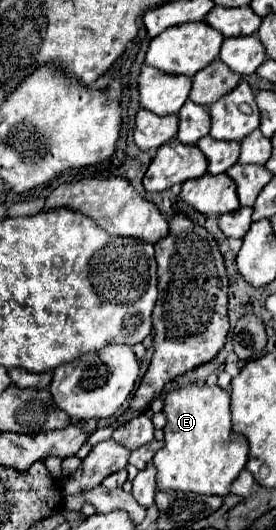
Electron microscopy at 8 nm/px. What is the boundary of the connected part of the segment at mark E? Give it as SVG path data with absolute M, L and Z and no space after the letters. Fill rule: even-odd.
M186 385L170 391L164 397L162 413L166 415L164 425L164 447L154 455L152 463L158 469L160 491L194 491L206 495L228 495L230 483L244 469L248 459L248 443L244 437L234 437L230 429L230 393L218 385Z

